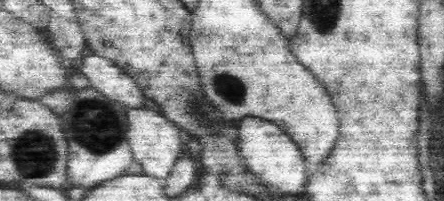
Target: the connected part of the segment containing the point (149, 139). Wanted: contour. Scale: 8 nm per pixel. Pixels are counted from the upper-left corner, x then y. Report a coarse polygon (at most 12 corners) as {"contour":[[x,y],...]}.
{"contour":[[125,106],[125,134],[142,174],[165,180],[182,151],[177,127]]}

